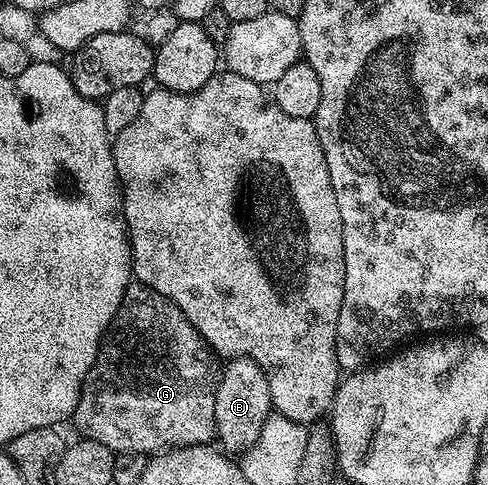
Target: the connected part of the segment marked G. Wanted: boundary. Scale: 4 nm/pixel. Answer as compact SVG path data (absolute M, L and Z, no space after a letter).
M133 282L125 290L125 298L121 298L121 306L117 310L113 322L107 327L107 333L104 334L103 340L99 344L99 353L89 370L89 374L85 374L81 398L75 407L73 425L75 424L76 430L79 431L78 435L82 439L101 442L101 446L109 446L109 450L116 454L121 452L158 454L168 449L210 445L216 439L214 398L220 382L217 370L215 374L215 363L217 363L217 360L211 349L203 343L203 339L199 337L198 330L192 326L189 318L185 318L181 314L181 310L174 302L166 300L164 296L157 294L149 286Z

